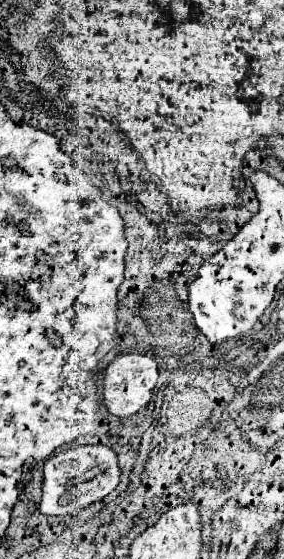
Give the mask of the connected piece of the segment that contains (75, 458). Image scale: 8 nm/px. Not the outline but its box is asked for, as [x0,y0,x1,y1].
[42,445,120,515]

